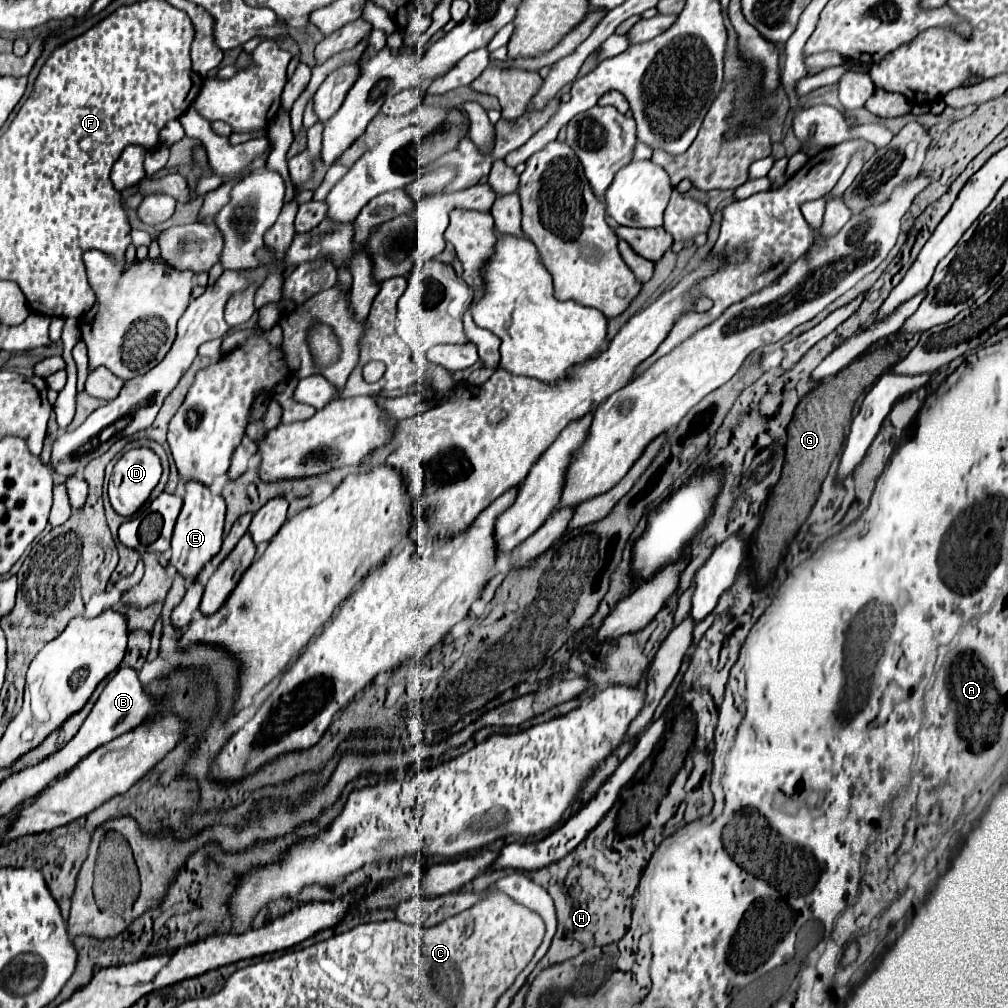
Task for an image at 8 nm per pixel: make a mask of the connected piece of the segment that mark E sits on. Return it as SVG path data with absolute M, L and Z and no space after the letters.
M188 482L186 484L186 496L184 496L184 506L178 516L174 536L172 536L172 556L170 564L176 568L176 572L186 580L194 582L202 568L214 558L216 552L220 552L222 546L222 528L224 528L224 512L226 504L222 496L214 496L210 488L198 484L198 482Z

